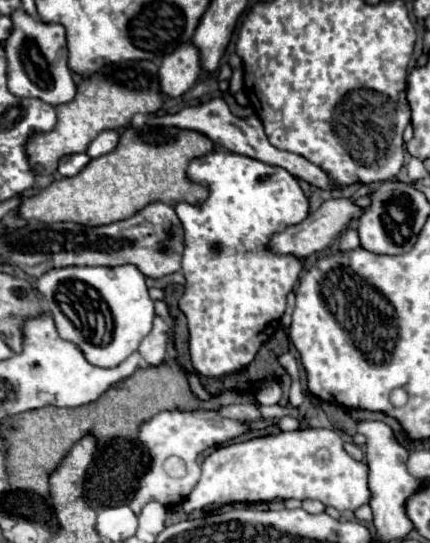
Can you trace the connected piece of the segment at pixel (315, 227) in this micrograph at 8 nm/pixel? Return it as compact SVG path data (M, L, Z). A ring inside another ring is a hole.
M333 198L333 200L327 200L319 206L319 210L315 210L313 214L309 214L301 224L295 224L295 226L289 226L285 232L281 234L275 234L271 244L273 244L273 250L277 254L295 254L299 258L307 258L311 256L313 252L321 252L321 250L327 250L333 240L337 236L341 236L341 232L345 232L345 228L349 226L349 222L353 218L359 218L363 214L363 208L357 206L353 200L349 198Z

